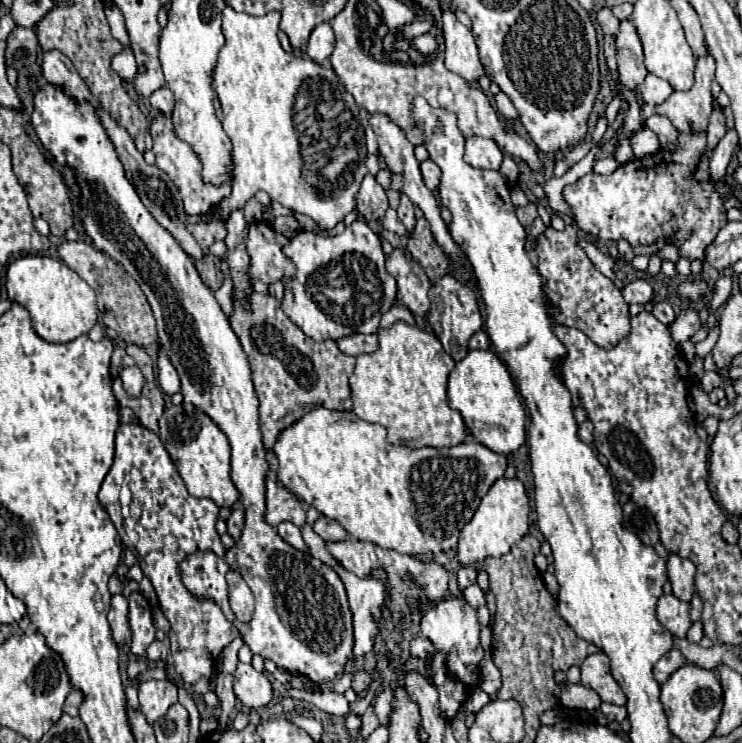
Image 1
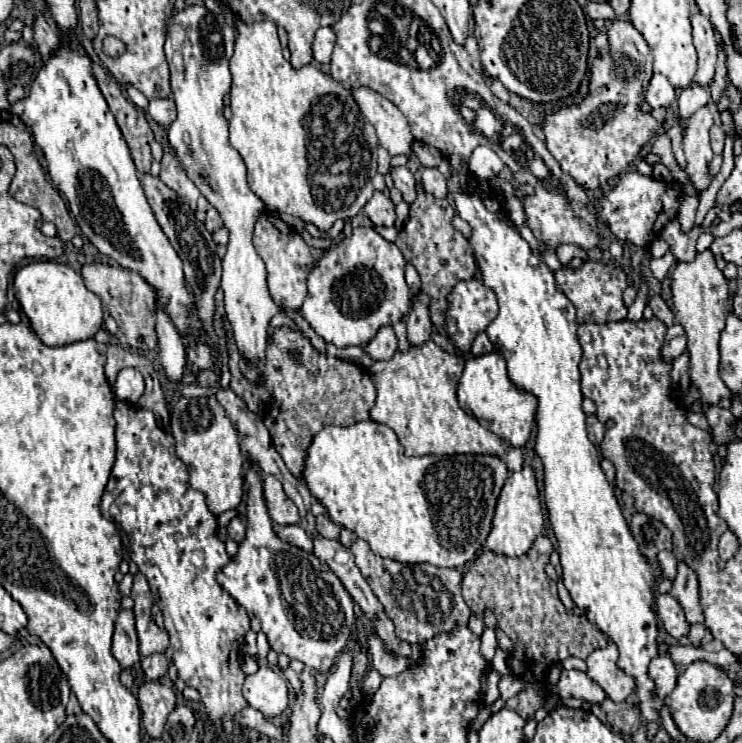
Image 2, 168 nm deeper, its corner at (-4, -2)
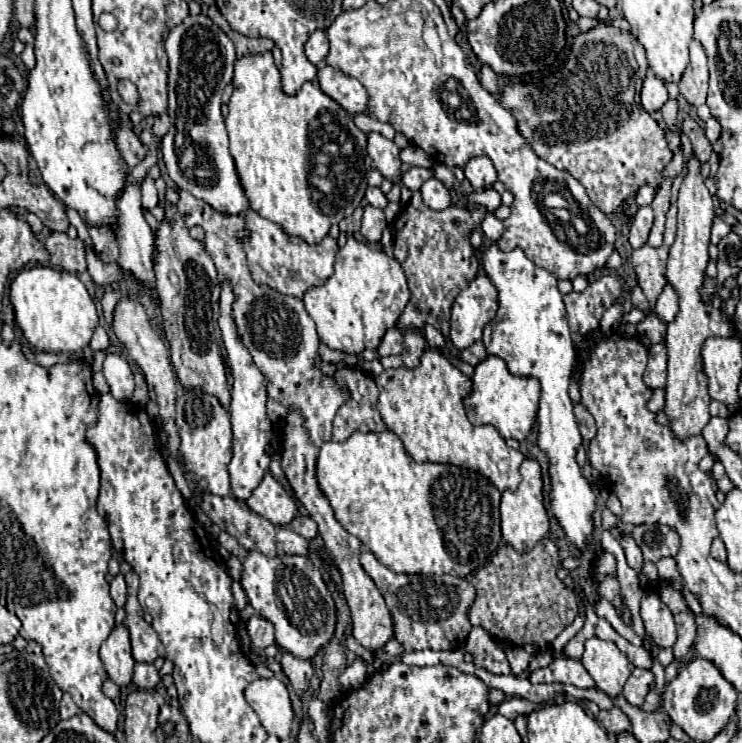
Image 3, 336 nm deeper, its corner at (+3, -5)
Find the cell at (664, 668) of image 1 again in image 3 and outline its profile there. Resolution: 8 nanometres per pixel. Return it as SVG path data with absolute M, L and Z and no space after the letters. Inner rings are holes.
M635 668L623 688L623 696L631 706L643 706L645 696L649 694L651 684L655 682L655 676L651 670L645 668Z

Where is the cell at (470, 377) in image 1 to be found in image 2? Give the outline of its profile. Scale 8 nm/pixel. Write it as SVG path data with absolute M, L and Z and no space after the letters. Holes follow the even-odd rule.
M498 351L480 355L480 357L470 357L466 361L466 369L458 385L458 403L462 409L472 413L482 427L500 435L508 445L524 447L526 441L530 439L538 401L534 395L518 389L508 379L506 359Z

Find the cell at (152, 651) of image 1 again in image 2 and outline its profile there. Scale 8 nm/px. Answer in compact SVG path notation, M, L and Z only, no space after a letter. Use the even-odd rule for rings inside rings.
M154 653L148 657L142 657L142 671L150 681L156 681L166 675L168 671L168 657L164 653Z

